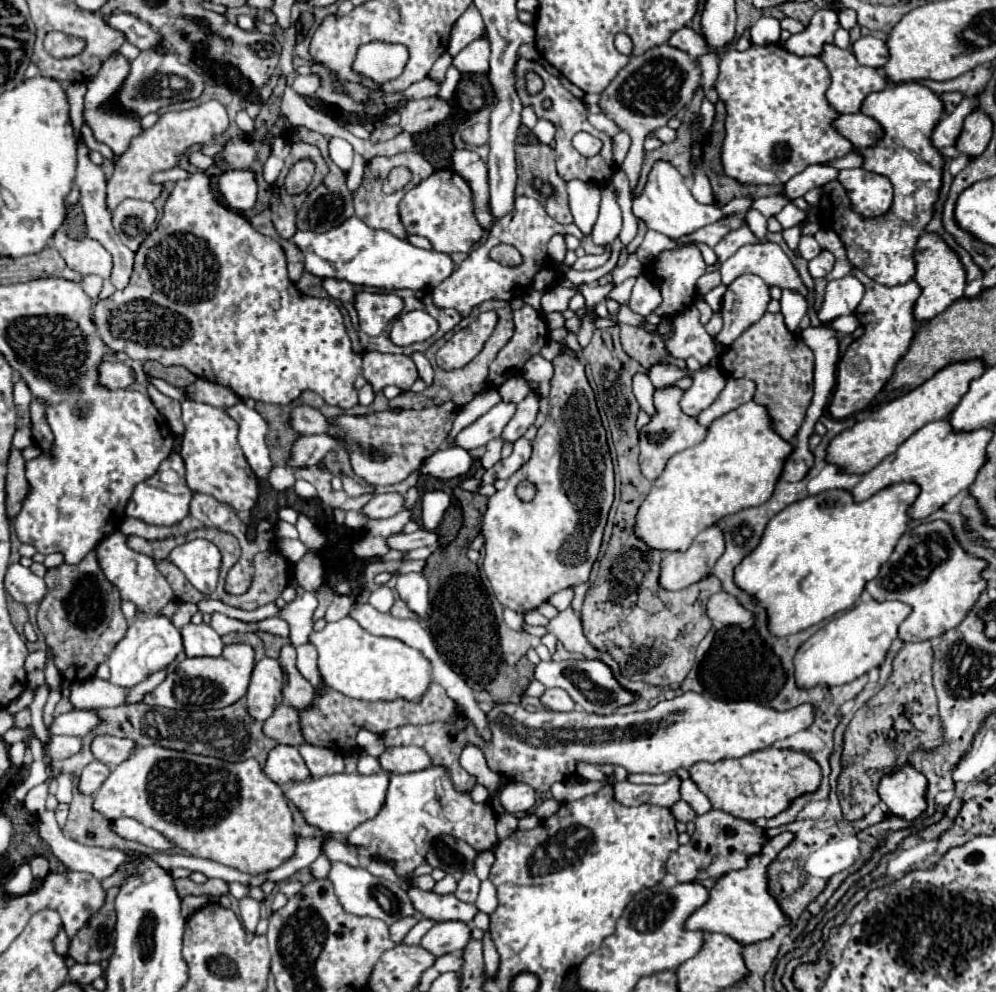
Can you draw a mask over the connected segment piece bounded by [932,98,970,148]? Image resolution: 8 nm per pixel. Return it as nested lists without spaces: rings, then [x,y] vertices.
[[[964,98],[956,110],[952,114],[946,114],[938,126],[934,128],[934,134],[932,134],[932,144],[936,148],[946,148],[946,146],[954,146],[958,142],[958,136],[962,132],[962,124],[964,124],[964,118],[970,114],[970,98]]]

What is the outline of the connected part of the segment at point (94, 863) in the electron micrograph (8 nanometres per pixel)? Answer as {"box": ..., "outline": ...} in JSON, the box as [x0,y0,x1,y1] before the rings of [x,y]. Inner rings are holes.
{"box":[40,812,126,882],"outline":[[[44,812],[40,816],[40,836],[50,844],[54,856],[68,868],[78,872],[92,874],[98,882],[106,880],[116,872],[116,868],[126,858],[124,852],[116,848],[96,848],[96,846],[84,846],[80,842],[74,842],[66,838],[54,818],[54,812]]]}

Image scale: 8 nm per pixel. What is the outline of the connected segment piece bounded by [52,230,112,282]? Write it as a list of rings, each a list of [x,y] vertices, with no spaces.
[[[58,230],[52,238],[52,244],[60,252],[60,256],[66,260],[66,264],[72,270],[76,270],[78,274],[82,274],[82,276],[96,274],[96,276],[104,278],[106,282],[110,280],[112,256],[96,240],[92,240],[92,238],[72,240],[62,230]]]

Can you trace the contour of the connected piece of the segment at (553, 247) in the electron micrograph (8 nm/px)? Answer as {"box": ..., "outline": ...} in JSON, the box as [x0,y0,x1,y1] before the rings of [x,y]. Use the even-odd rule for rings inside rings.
{"box":[548,234,566,262],"outline":[[[554,234],[548,242],[548,256],[554,260],[554,262],[562,262],[564,260],[564,254],[566,254],[566,242],[564,242],[564,236],[562,234]]]}

